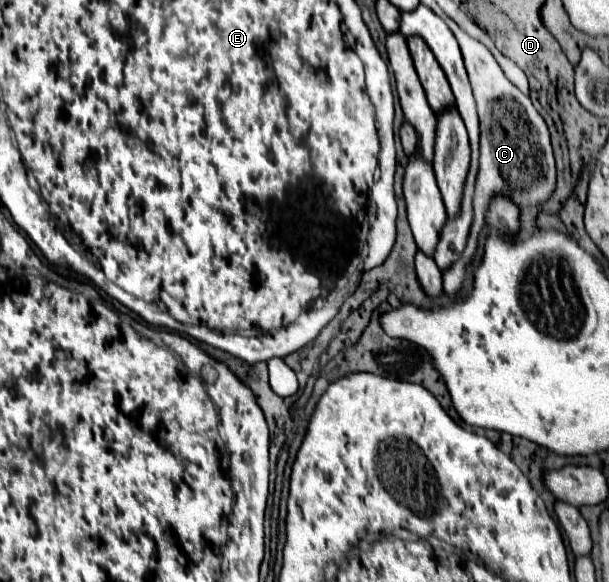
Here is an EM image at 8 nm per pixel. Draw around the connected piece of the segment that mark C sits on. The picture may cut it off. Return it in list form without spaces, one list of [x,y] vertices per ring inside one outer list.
[[[445,16],[443,20],[447,22],[449,30],[455,34],[459,48],[463,52],[463,62],[477,102],[479,128],[481,128],[481,148],[479,148],[481,156],[479,156],[479,174],[477,174],[479,180],[475,182],[473,224],[471,224],[469,240],[461,258],[455,264],[451,264],[447,270],[443,270],[443,290],[453,296],[461,288],[465,268],[475,254],[477,236],[485,224],[483,206],[487,206],[487,198],[491,194],[509,194],[517,206],[541,204],[553,194],[557,176],[555,176],[555,158],[553,158],[547,124],[531,104],[529,96],[525,96],[517,86],[513,86],[505,78],[493,54],[481,42],[465,34],[449,16]]]

